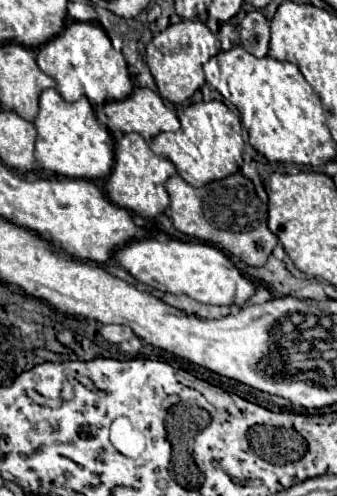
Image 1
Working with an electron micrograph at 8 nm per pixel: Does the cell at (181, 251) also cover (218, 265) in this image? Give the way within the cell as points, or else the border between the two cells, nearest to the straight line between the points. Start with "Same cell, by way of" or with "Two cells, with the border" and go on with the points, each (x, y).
Same cell, by way of (211, 269)

